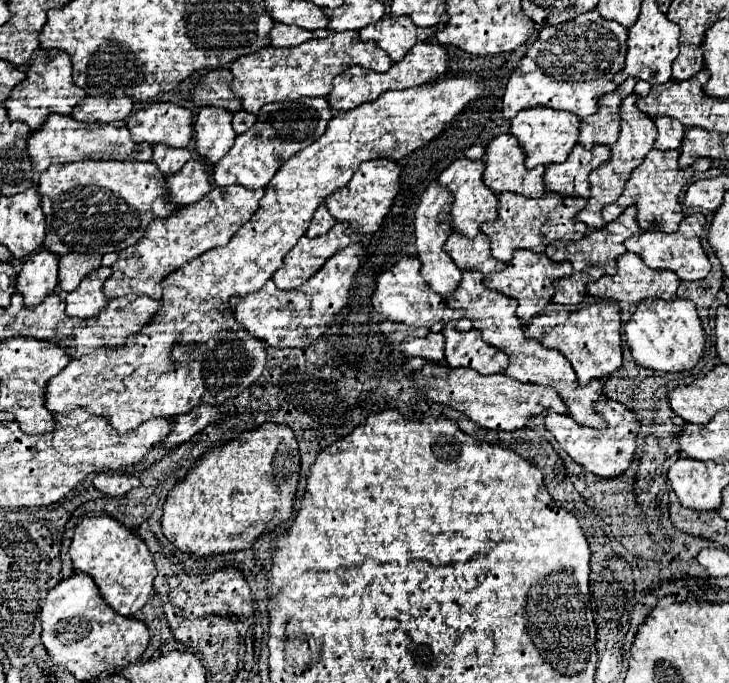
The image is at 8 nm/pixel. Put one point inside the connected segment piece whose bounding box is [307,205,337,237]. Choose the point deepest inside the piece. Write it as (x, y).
(322, 221)

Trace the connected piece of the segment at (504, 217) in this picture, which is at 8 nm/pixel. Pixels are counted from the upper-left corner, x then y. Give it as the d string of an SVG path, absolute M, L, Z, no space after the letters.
M547 191L545 197L531 199L519 193L501 193L499 195L499 217L493 223L481 225L481 231L491 239L491 251L497 261L511 261L513 251L529 249L533 253L543 253L545 247L553 241L577 241L587 233L587 225L575 221L575 215L587 205L583 197L557 195Z

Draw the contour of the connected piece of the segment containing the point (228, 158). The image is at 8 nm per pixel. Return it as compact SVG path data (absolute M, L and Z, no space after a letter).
M307 97L301 101L269 103L257 115L257 123L243 135L239 135L229 153L215 163L213 179L219 187L243 185L247 189L265 189L277 169L295 153L317 141L325 129L333 111L323 97Z

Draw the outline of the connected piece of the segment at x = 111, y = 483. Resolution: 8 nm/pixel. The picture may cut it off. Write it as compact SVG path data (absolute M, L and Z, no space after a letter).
M99 473L93 479L93 485L97 491L111 495L111 497L119 497L125 495L127 491L131 491L133 487L139 485L137 477L127 477L127 475L109 475L109 473Z

